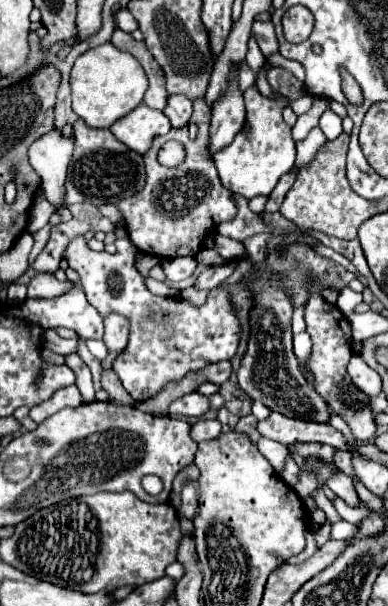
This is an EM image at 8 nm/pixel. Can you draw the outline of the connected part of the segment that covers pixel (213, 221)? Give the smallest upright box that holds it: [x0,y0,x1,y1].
[118,99,236,257]

